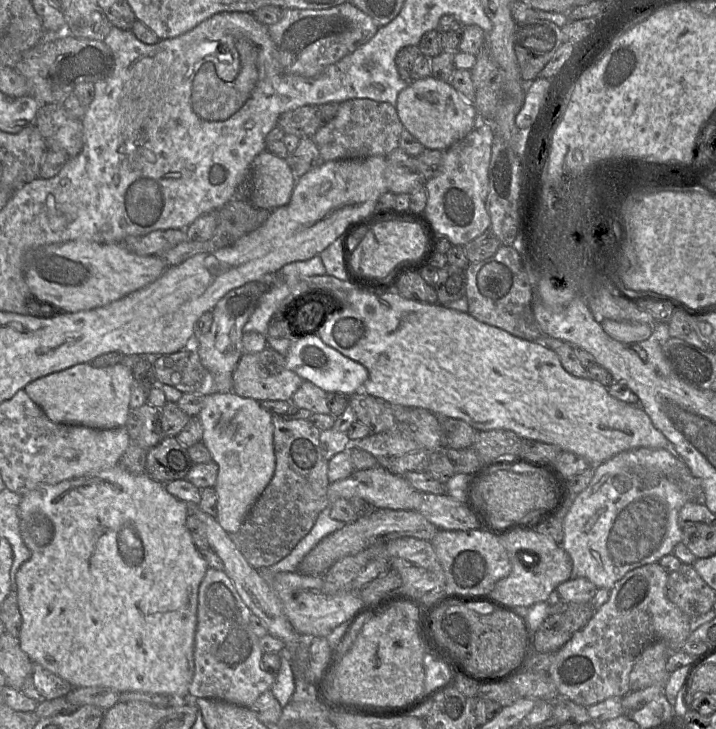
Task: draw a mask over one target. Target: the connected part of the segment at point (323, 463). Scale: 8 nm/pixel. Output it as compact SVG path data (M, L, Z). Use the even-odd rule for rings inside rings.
M272 415L273 446L275 471L269 484L252 506L242 526L235 533L228 533L229 538L254 569L270 567L285 558L314 526L319 514L330 505L328 498L328 460L320 449L321 431L308 419L289 420L279 415Z

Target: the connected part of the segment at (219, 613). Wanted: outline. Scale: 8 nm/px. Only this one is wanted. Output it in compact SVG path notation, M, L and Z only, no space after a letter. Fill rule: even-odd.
M208 568L198 589L197 626L194 637L194 674L189 686L192 699L207 698L221 700L250 708L265 691L271 690L275 675L262 667L263 652L259 638L250 627L252 612L242 601L232 581L222 570Z

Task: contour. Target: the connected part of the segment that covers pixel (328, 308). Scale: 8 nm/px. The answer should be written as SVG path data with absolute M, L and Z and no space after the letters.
M306 290L284 306L290 340L317 335L326 318L336 310L336 299L328 291Z

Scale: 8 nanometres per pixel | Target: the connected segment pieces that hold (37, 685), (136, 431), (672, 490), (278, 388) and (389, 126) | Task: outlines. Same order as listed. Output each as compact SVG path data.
M33 662L20 691L25 696L41 703L65 697L72 689L69 682Z
M148 403L130 408L125 427L130 441L147 451L165 438L161 427L161 409Z
M641 447L626 450L597 466L590 483L575 496L569 511L562 520L564 537L561 545L572 559L571 579L582 577L591 581L597 588L612 589L614 584L630 570L645 564L658 562L661 557L672 553L675 545L682 540L683 529L678 524L678 513L688 500L679 487L679 478L686 477L687 475L692 475L692 473L684 461L673 453L672 450L663 448Z
M266 348L259 353L243 354L232 373L232 381L232 391L238 396L261 402L266 400L291 401L293 394L304 380L286 368L285 356Z
M354 98L341 102L335 117L323 123L312 140L324 161L387 156L398 147L403 129L395 106L388 102Z

